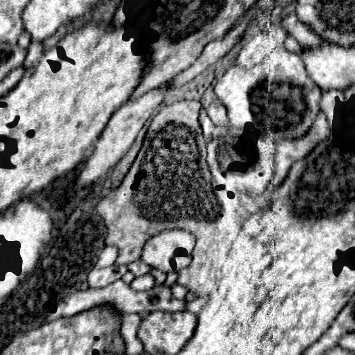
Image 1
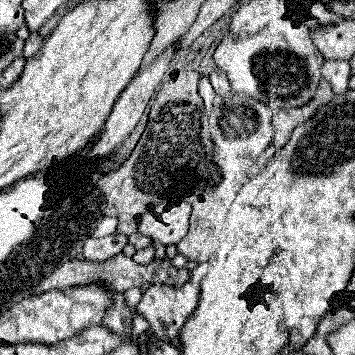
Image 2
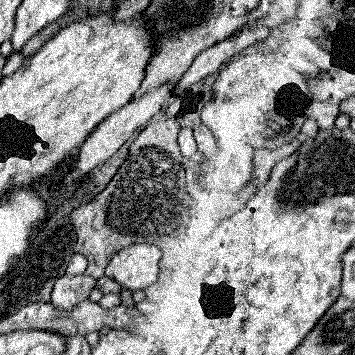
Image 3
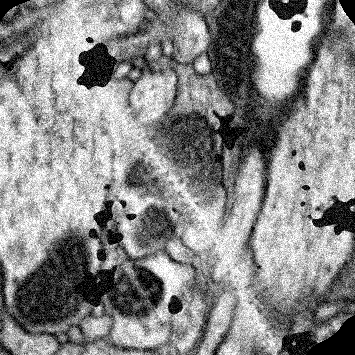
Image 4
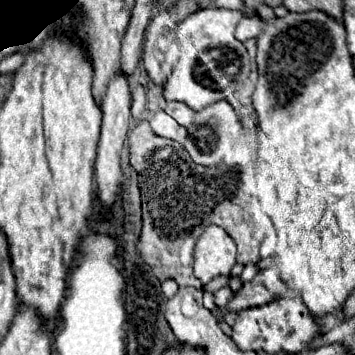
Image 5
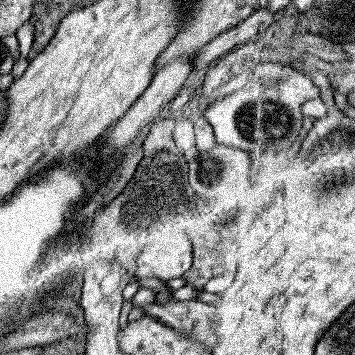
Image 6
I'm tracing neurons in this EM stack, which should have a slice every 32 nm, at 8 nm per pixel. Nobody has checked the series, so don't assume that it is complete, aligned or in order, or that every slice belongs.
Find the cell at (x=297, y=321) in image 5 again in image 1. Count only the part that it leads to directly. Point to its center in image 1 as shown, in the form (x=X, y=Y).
(x=162, y=333)

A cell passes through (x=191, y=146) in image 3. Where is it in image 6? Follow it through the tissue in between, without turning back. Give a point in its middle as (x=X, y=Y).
(x=183, y=134)

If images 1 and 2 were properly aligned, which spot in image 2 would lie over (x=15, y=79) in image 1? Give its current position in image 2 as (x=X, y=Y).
(x=19, y=68)

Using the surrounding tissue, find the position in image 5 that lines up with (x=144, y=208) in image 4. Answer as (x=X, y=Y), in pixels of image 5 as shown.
(x=219, y=148)

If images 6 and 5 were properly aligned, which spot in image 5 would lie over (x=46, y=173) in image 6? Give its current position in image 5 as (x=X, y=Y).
(x=78, y=252)

